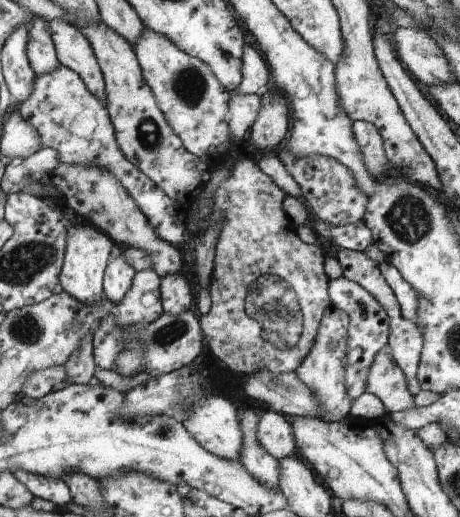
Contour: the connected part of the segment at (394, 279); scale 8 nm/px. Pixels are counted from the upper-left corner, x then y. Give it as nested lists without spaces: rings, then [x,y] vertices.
[[[387,260],[380,262],[378,267],[400,303],[401,314],[404,315],[404,318],[413,320],[419,326],[420,322],[417,317],[418,297],[413,286],[410,286],[408,281],[402,278],[400,271]]]

